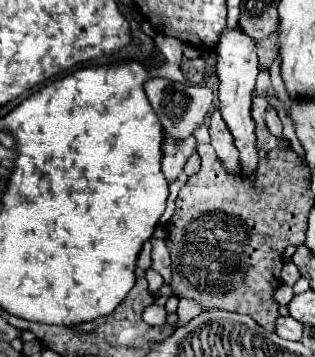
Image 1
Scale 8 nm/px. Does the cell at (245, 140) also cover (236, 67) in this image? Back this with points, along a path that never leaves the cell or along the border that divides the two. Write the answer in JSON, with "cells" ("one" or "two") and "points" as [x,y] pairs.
{"cells":"one","points":[[231,103]]}

